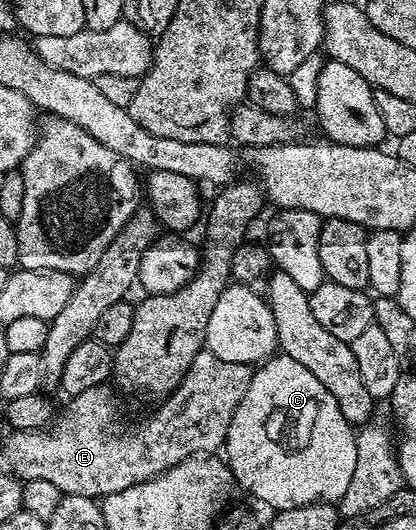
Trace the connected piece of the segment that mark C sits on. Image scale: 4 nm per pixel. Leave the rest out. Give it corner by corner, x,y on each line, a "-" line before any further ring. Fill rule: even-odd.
279,353
256,366
251,372
249,389
233,413
225,444
225,462
231,468
231,478
240,483
255,499
275,511
297,509
310,503
338,504
352,480
357,462
356,428
341,413
333,393
300,365
293,357

